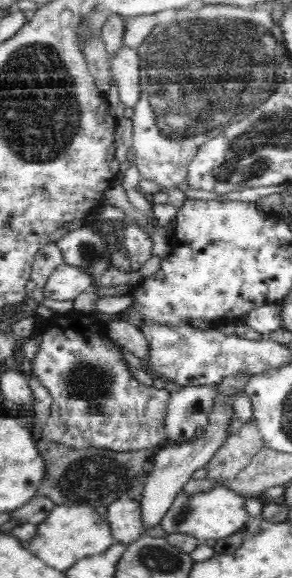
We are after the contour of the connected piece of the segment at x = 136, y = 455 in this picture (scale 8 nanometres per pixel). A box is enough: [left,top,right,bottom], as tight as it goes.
[36,438,157,513]

